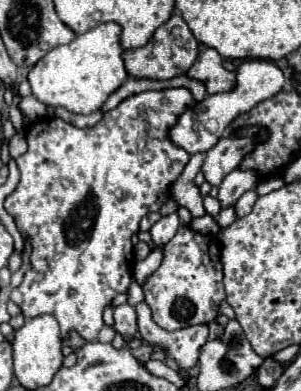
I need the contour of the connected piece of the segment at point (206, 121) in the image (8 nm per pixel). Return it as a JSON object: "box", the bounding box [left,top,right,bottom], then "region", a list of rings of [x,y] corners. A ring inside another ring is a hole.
{"box":[169,59,285,153],"region":[[[247,59],[239,65],[237,69],[237,87],[229,93],[217,93],[217,95],[207,95],[201,103],[197,103],[193,109],[188,109],[179,117],[175,127],[171,129],[169,137],[175,145],[183,147],[187,153],[205,153],[209,151],[221,135],[229,129],[231,121],[253,109],[257,103],[273,97],[279,93],[285,85],[285,75],[283,71],[273,63],[273,61],[262,59]]]}

